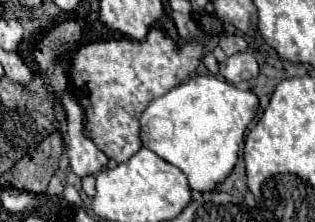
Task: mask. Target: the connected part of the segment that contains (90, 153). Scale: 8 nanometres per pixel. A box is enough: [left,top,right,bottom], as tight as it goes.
[63,93,107,177]

